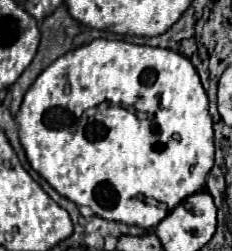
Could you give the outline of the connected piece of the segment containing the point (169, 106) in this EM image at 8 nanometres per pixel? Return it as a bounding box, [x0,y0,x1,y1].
[17,40,215,230]

